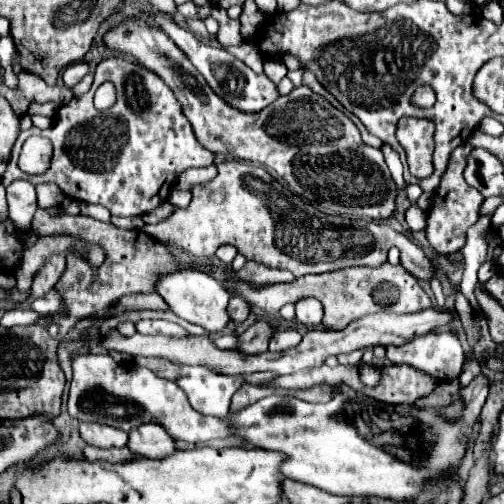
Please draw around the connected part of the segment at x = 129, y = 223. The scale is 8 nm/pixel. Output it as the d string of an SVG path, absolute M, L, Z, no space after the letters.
M112 216L110 222L114 226L120 226L120 228L142 228L144 226L142 218L118 218L118 216Z

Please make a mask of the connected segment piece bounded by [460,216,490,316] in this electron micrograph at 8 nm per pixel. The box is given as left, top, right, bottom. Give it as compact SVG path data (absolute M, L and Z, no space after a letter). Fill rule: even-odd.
M480 218L472 228L468 228L466 232L466 244L462 246L462 256L464 256L464 278L462 278L462 294L468 298L468 302L472 304L472 308L478 312L480 316L480 308L476 308L476 300L472 300L472 288L476 288L478 284L478 268L480 264L486 260L486 248L488 248L488 240L486 234L490 232L490 218Z

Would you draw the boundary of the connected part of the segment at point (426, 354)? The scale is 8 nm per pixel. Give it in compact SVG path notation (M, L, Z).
M428 332L402 346L386 346L386 356L396 364L420 368L438 380L458 378L464 364L460 340L452 332Z

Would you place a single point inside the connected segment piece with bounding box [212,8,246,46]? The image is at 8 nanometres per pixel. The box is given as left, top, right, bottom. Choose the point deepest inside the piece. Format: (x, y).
(229, 34)

